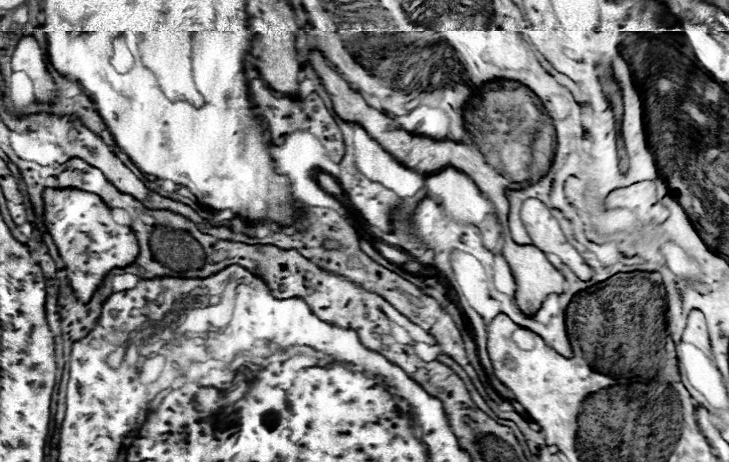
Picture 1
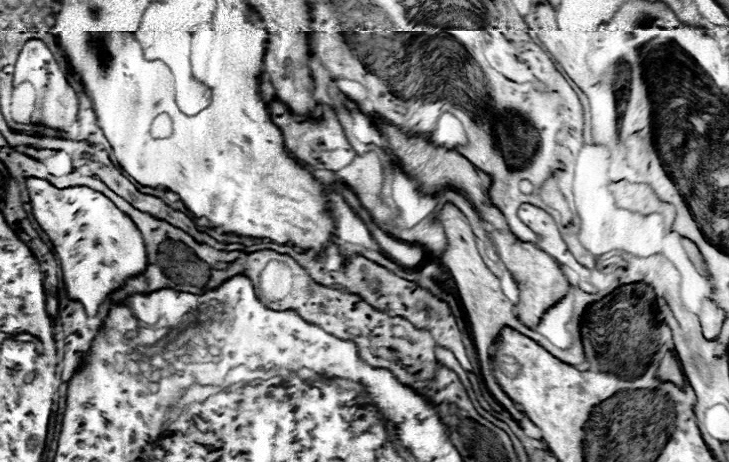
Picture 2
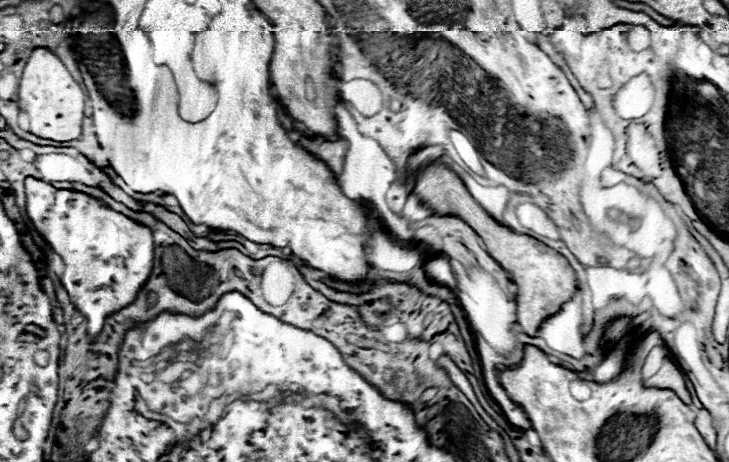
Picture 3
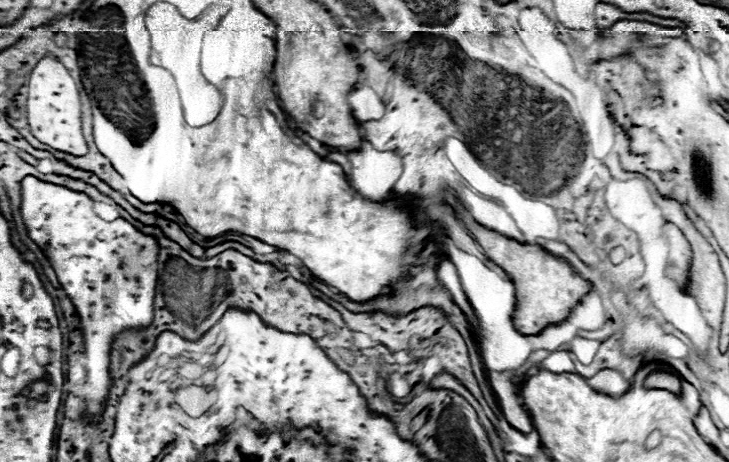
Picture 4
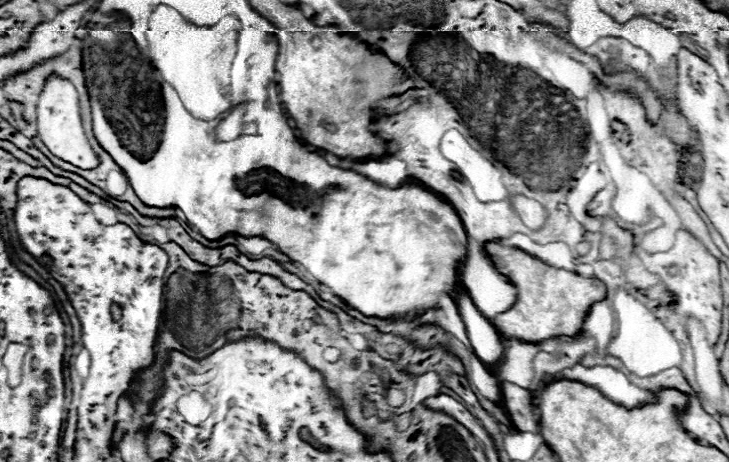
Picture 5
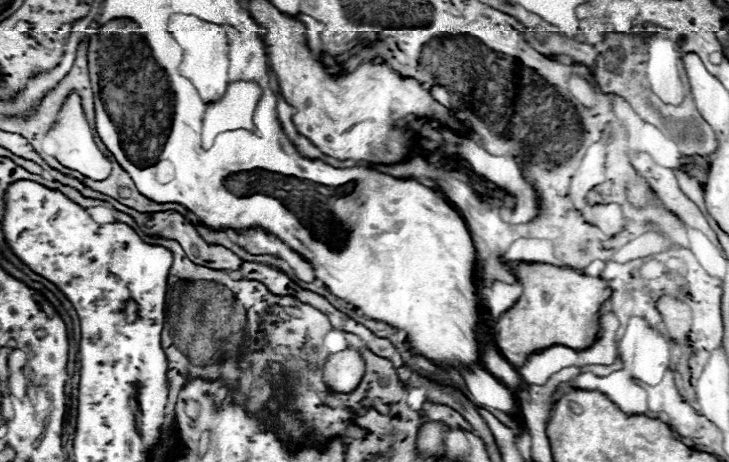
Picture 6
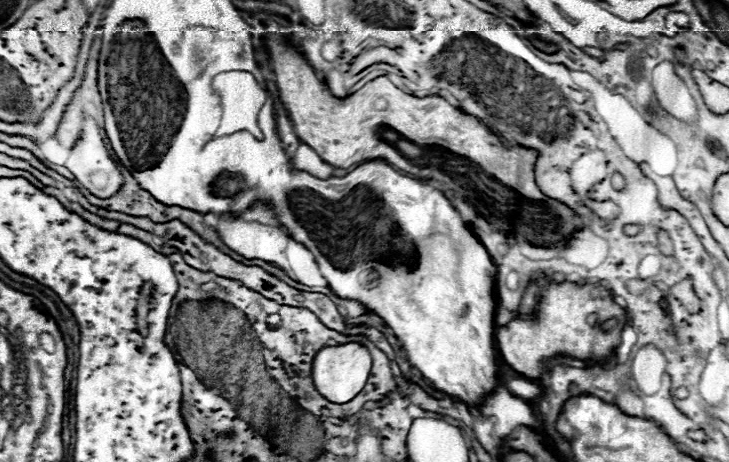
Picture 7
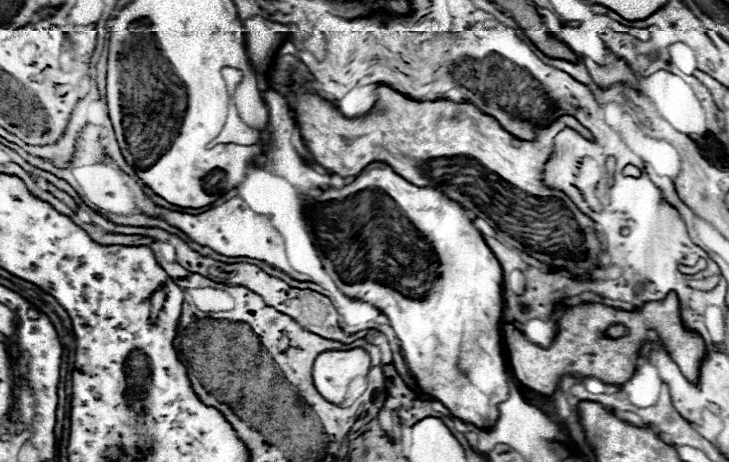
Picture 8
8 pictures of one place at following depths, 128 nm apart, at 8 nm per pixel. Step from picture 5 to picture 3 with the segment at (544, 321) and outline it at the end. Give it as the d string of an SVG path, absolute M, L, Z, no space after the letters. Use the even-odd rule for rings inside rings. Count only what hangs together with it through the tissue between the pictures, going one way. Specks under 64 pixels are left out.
M432 162L426 170L420 172L416 184L414 184L414 192L420 196L420 200L424 200L424 204L428 204L430 208L434 208L436 214L440 216L458 216L460 220L464 220L486 244L488 254L504 268L508 270L512 276L510 280L516 282L518 286L518 318L516 322L524 328L524 334L534 336L536 330L540 328L540 324L556 314L564 302L572 300L576 288L578 288L578 280L576 280L576 272L570 268L568 260L564 256L560 256L558 252L554 252L552 248L548 248L546 244L524 236L524 234L516 234L500 224L496 224L470 196L470 192L466 190L466 186L462 184L460 178L456 178L456 174L452 170L448 170L442 164Z

